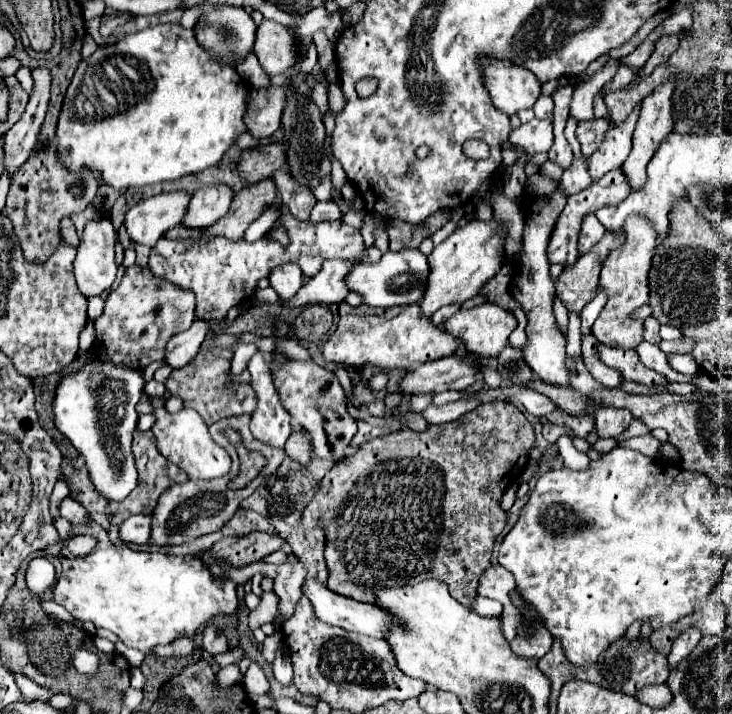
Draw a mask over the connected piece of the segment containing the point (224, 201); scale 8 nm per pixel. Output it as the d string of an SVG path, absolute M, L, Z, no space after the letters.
M224 184L206 186L194 192L190 198L190 206L180 224L184 228L212 226L218 218L222 218L222 214L226 214L226 210L230 208L232 196L234 196L232 190Z

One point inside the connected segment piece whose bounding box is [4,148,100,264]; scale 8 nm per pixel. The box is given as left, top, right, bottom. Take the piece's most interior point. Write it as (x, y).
(42, 192)

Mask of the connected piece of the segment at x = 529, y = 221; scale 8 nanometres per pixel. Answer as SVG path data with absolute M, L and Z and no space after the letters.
M558 190L554 194L546 196L546 204L536 202L536 214L526 216L524 232L522 232L522 248L520 248L520 268L516 270L510 282L510 296L522 306L528 318L526 326L526 338L528 344L524 346L522 354L526 364L542 378L544 382L562 382L562 386L568 384L568 374L564 368L564 356L566 356L566 338L560 334L552 304L554 304L554 282L550 278L550 264L546 258L546 246L550 242L550 234L554 230L554 224L558 220L558 214L564 210L568 196Z

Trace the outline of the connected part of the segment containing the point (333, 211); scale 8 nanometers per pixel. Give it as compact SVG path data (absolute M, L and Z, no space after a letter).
M316 202L310 212L310 222L326 222L326 220L340 220L340 210L334 202Z

